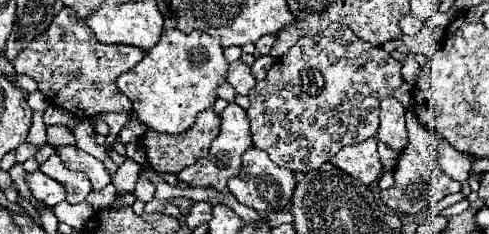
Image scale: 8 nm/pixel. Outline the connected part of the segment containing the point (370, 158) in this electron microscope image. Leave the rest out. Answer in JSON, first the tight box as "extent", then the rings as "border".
{"extent":[331,138,383,184],"border":[[[375,138],[341,148],[341,152],[337,152],[337,156],[333,156],[331,162],[355,180],[361,180],[363,184],[375,182],[383,172]]]}

